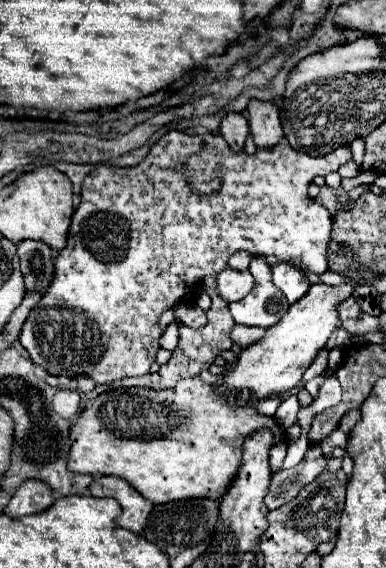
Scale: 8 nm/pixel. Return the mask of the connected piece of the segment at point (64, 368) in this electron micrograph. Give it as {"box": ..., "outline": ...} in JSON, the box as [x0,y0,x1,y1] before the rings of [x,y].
{"box":[19,130,351,384],"outline":[[[169,130],[167,134],[161,136],[161,140],[149,150],[149,154],[143,158],[143,162],[139,162],[137,166],[121,168],[121,166],[99,164],[83,182],[81,204],[73,214],[71,230],[67,234],[67,244],[55,260],[55,274],[53,274],[49,292],[43,296],[43,300],[47,296],[51,298],[51,292],[53,292],[53,300],[59,302],[59,308],[39,308],[39,306],[35,306],[29,312],[27,322],[25,322],[25,326],[21,328],[21,334],[19,334],[19,342],[29,352],[29,358],[33,360],[33,364],[43,366],[53,376],[69,376],[69,378],[87,376],[87,378],[93,378],[97,384],[109,384],[109,382],[121,380],[125,376],[149,374],[149,368],[155,362],[155,354],[159,350],[161,330],[157,326],[157,320],[159,320],[161,312],[179,304],[179,300],[183,300],[189,294],[189,288],[193,288],[195,282],[201,282],[201,276],[217,276],[227,266],[227,260],[235,250],[247,250],[251,254],[271,254],[271,256],[279,258],[281,262],[301,260],[313,274],[323,274],[327,270],[325,250],[327,250],[329,232],[331,232],[331,214],[325,206],[321,206],[313,198],[309,198],[307,184],[313,182],[315,176],[327,176],[329,172],[335,172],[341,164],[351,160],[351,152],[349,152],[347,146],[341,146],[341,148],[337,148],[337,150],[325,154],[325,156],[311,158],[309,154],[291,148],[285,138],[269,150],[281,150],[281,156],[277,156],[275,160],[263,160],[263,158],[259,158],[259,154],[251,156],[245,150],[233,152],[229,148],[229,144],[225,142],[225,138],[221,138],[219,134],[201,134],[201,136],[193,134],[191,136],[191,134],[181,132],[181,130]]]}

